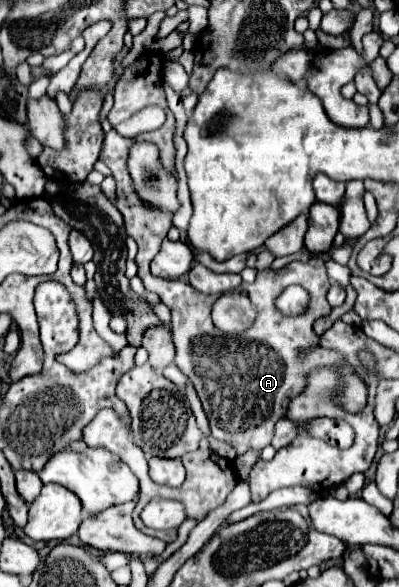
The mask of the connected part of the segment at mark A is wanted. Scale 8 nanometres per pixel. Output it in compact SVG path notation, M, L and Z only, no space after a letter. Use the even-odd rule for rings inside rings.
M142 52L134 64L130 64L124 74L118 78L116 82L116 88L114 88L114 106L108 114L108 122L112 124L112 130L106 134L104 138L104 148L102 148L102 154L100 158L106 162L106 166L112 170L112 176L116 178L116 208L122 212L124 216L124 228L126 228L126 234L132 236L136 242L138 242L138 254L136 254L136 264L138 264L138 276L142 278L144 286L148 292L156 292L162 302L172 310L172 336L174 336L174 346L176 346L176 364L182 372L186 372L186 376L190 378L190 382L194 384L198 396L200 396L200 402L204 406L204 412L210 420L210 430L212 430L212 436L218 438L218 440L226 440L230 442L238 454L244 454L248 450L256 450L260 452L264 446L268 446L272 442L272 436L274 436L274 424L284 418L286 414L286 408L292 400L292 396L298 396L298 392L302 392L302 388L306 388L306 376L316 370L316 368L336 368L338 374L342 376L340 380L340 386L338 386L338 392L340 396L336 398L338 404L342 404L342 408L346 408L346 412L354 414L354 412L360 412L364 406L366 406L366 398L368 398L368 390L366 390L366 382L354 372L354 368L348 364L348 360L340 354L340 352L334 352L326 348L320 348L318 346L318 336L312 332L312 324L316 318L322 318L326 314L330 314L332 306L328 304L326 300L326 292L330 288L330 280L326 276L326 264L322 258L318 256L312 256L308 262L290 262L288 266L280 268L280 270L262 270L258 272L256 280L252 284L242 284L246 286L246 290L250 292L250 300L252 304L256 306L258 310L258 316L252 324L252 328L248 328L246 332L238 334L238 336L226 336L222 334L214 324L212 324L212 318L210 318L210 308L216 300L216 296L210 296L210 294L202 294L198 290L194 290L188 282L184 280L166 280L166 278L158 278L150 272L150 260L156 256L162 240L166 238L166 232L170 230L172 226L172 214L170 212L162 212L158 208L150 208L148 204L142 204L142 200L138 200L138 194L134 192L134 182L130 180L128 172L126 172L126 160L128 160L128 152L130 152L130 146L136 144L136 142L152 142L158 146L160 150L160 164L176 174L176 146L174 146L174 132L176 132L176 118L174 114L170 112L168 104L166 104L166 94L164 94L164 84L162 84L162 68L164 68L164 56L160 52ZM150 104L156 104L156 106L162 106L164 112L166 112L166 122L162 128L150 132L150 138L148 134L140 134L136 138L124 138L116 132L116 124L128 120L132 114L140 112L144 106L150 106ZM290 284L301 285L306 288L310 296L310 308L304 316L296 316L296 318L288 318L288 316L282 316L276 306L274 306L274 300L276 296ZM302 344L308 344L308 362L300 362L298 360L298 348Z

